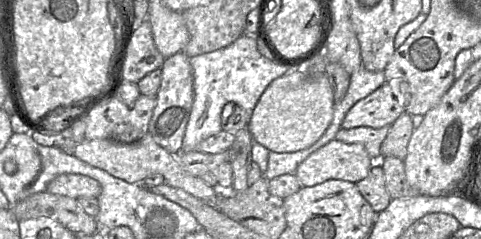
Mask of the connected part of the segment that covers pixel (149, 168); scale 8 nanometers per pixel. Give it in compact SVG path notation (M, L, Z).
M148 132L140 140L128 144L107 139L84 140L76 146L73 155L128 183L143 184L147 176L154 173L162 174L166 183L182 188L189 194L211 205L216 210L219 210L219 204L222 199L230 193L221 191L219 186L209 186L200 176L193 176L186 172L178 163L176 156L158 145Z

